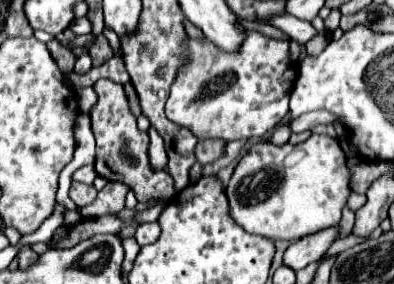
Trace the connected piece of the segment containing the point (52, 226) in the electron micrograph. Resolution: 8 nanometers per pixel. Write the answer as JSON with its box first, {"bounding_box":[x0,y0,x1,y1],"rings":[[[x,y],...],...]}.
{"bounding_box":[17,203,65,248],"rings":[[[57,203],[53,214],[51,214],[51,218],[47,218],[47,220],[43,222],[43,226],[41,226],[37,232],[27,234],[27,236],[21,236],[21,240],[19,240],[17,246],[21,248],[21,246],[33,244],[33,242],[47,242],[47,240],[55,234],[55,230],[57,230],[59,226],[63,226],[63,214],[65,210],[64,206]]]}

